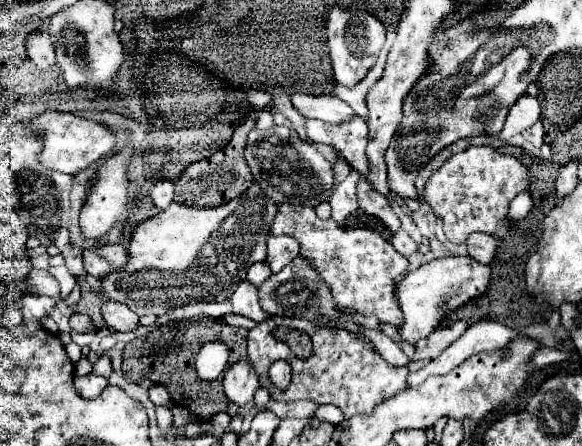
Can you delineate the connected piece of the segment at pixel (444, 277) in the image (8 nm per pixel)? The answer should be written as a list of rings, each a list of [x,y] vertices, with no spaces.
[[[450,256],[450,258],[432,260],[420,266],[418,270],[406,274],[400,280],[400,284],[396,284],[396,300],[404,314],[404,322],[398,328],[400,338],[416,346],[416,342],[420,338],[430,336],[448,318],[452,310],[484,294],[488,282],[490,282],[490,266],[484,266],[470,256]]]

